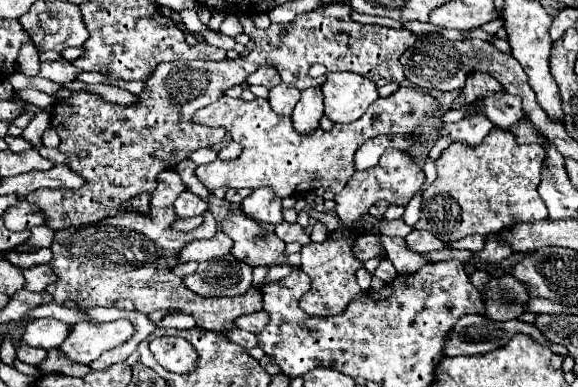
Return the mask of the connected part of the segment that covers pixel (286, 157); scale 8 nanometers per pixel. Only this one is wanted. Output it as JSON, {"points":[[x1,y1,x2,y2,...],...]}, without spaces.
{"points":[[399,88,395,94,373,102,373,106,369,106,369,110,357,122,335,124,335,128,331,132,323,132,321,128,317,128,309,136,299,136,291,124,291,118,277,116,265,98,255,98,253,102,243,102,243,100,223,96,217,102,197,110,193,116,193,122,205,124,205,126,221,126,221,128,229,130,231,138,243,146,241,156,235,160,229,160,229,162,211,162,205,166,197,166,195,176,207,190,215,190,221,186,223,188,251,188,251,190,255,190,259,186,269,186,269,188,273,188,273,192,279,198,287,198,287,196,295,196,295,194,303,194,303,192,313,192,319,186,323,186,325,190,331,190,333,194,337,194,337,192,341,192,341,188,347,184,347,180,355,172,353,170,353,156,359,146,363,146,367,140,371,140,379,134,411,134,425,120,433,118,435,114,439,114,439,104,433,96,429,96,427,92,421,92,417,88]]}

